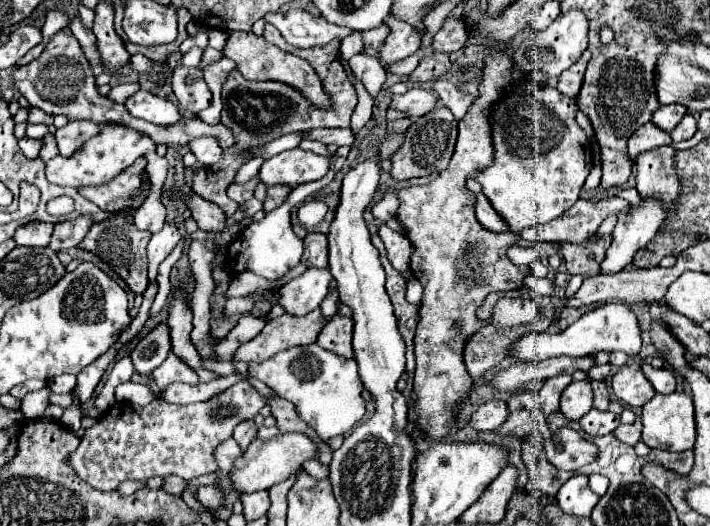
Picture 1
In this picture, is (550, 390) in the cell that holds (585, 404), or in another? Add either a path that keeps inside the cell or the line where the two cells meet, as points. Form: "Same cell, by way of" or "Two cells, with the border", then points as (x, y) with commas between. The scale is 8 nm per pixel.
Two cells, with the border (560, 410), (561, 393), (563, 392), (563, 389), (565, 389), (565, 387), (569, 385), (569, 383), (572, 383), (573, 381)

